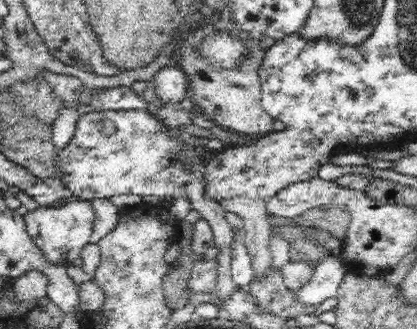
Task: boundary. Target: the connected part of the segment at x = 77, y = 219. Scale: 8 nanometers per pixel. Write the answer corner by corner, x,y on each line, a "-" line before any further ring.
76,199
64,206
37,206
28,209
22,215
26,221
26,228
30,239
43,257
53,266
73,266
73,261
82,255
84,247
91,242
93,235
93,208
87,201

